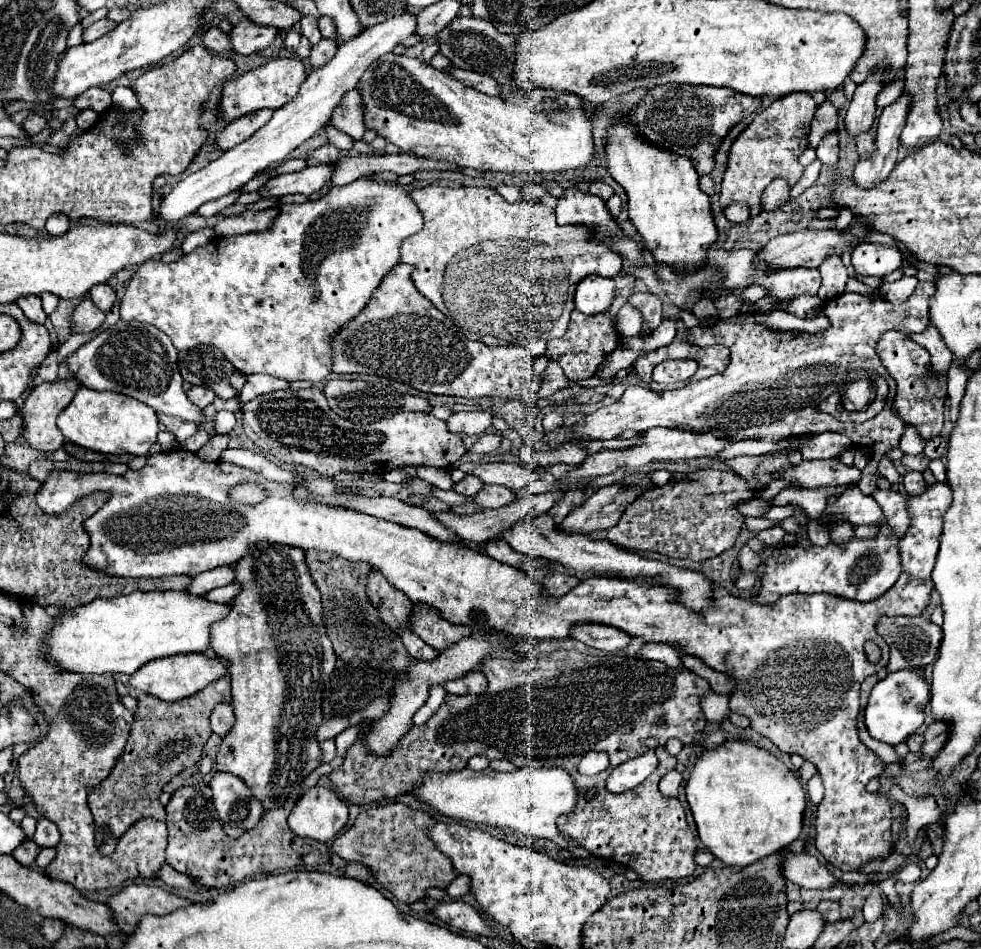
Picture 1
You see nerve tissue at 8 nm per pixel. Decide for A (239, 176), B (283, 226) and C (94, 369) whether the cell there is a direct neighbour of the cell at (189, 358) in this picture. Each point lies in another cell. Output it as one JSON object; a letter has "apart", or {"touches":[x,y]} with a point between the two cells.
{"A":"apart","B":{"touches":[216,347]},"C":{"touches":[178,367]}}

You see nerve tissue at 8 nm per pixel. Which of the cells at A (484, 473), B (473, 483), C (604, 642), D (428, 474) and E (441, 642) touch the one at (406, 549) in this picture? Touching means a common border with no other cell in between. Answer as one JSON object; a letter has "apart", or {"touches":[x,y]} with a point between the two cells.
{"A":"apart","B":"apart","C":{"touches":[604,625]},"D":"apart","E":{"touches":[444,618]}}

